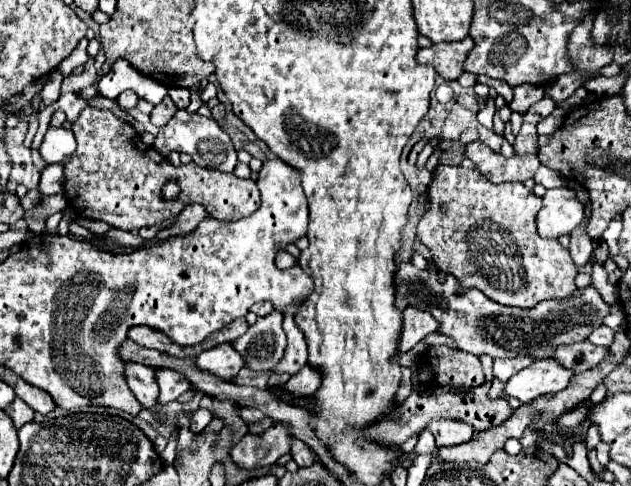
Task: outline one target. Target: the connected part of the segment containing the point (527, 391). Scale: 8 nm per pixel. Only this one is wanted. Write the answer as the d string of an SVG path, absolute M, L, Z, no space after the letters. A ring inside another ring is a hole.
M556 359L554 361L536 361L530 367L518 371L508 381L492 379L488 391L490 399L516 397L522 403L528 403L544 393L558 393L572 379L572 371L564 369Z

